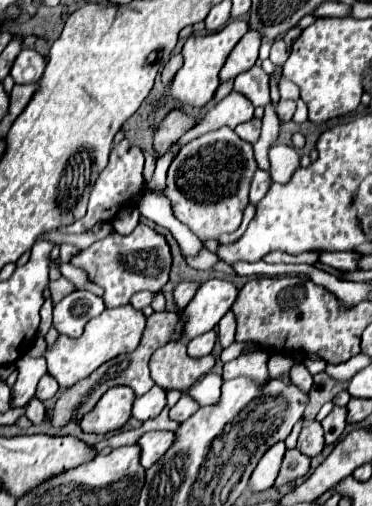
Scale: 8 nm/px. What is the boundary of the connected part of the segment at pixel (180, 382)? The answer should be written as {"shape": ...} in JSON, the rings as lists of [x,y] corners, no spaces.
{"shape":[[[167,342],[153,352],[149,366],[151,378],[157,386],[185,392],[215,366],[215,358],[191,358],[187,354],[185,342]]]}

